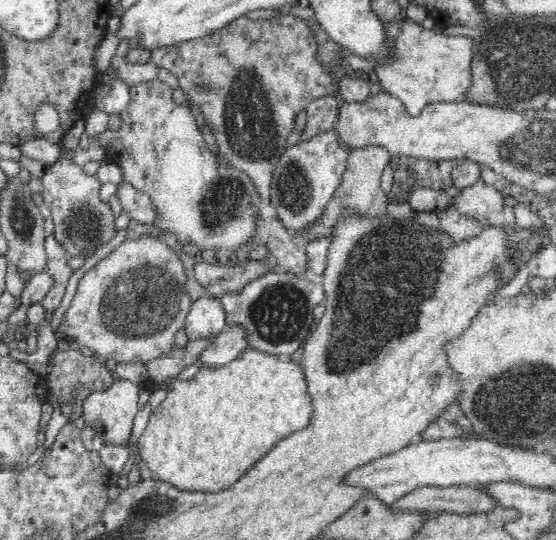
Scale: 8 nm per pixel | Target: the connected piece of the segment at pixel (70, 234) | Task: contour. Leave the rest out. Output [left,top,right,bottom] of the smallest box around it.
[41,118,116,258]

